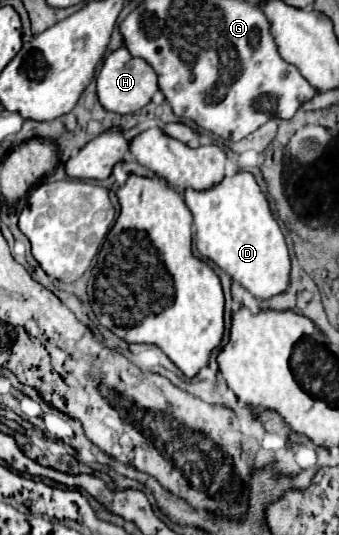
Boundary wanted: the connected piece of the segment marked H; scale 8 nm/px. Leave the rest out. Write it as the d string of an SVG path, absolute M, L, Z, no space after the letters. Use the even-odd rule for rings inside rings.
M124 45L104 57L102 67L96 75L96 95L106 111L134 113L144 105L148 105L156 91L158 91L156 73L150 69L150 65L146 65L146 61L132 57Z

